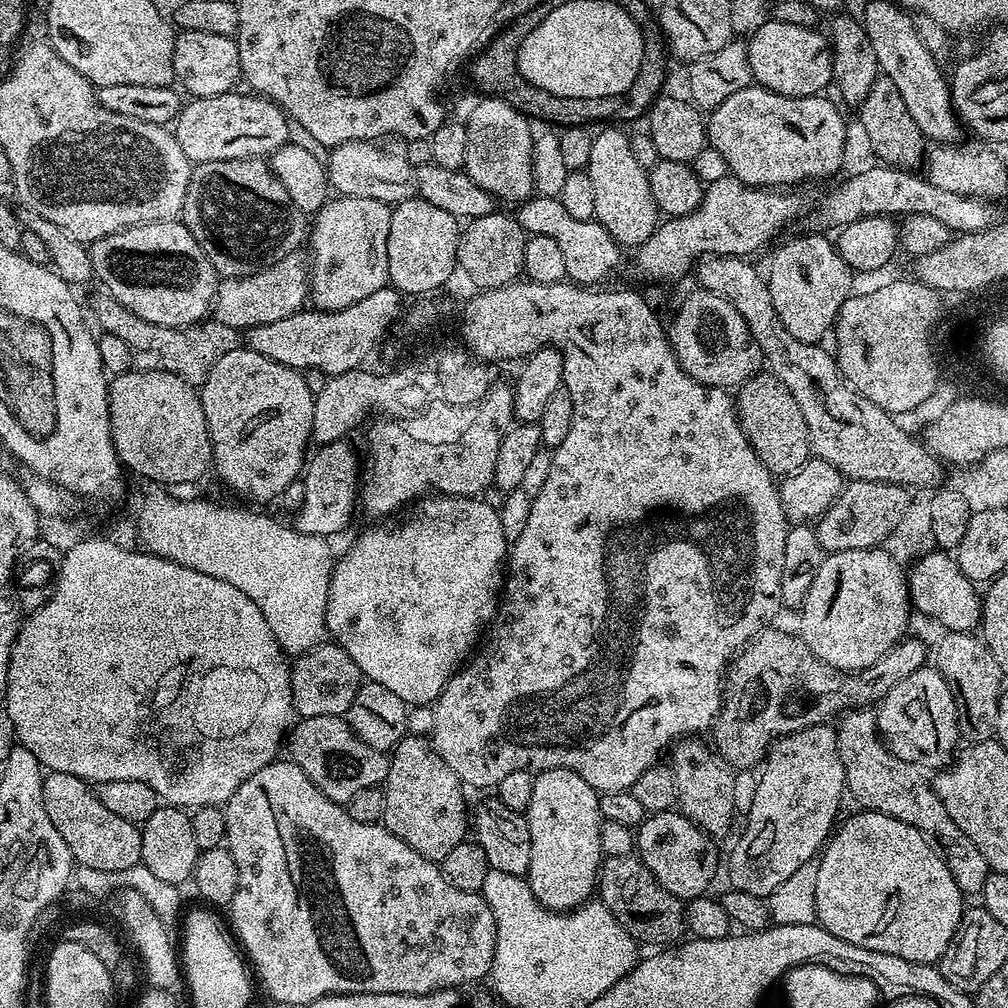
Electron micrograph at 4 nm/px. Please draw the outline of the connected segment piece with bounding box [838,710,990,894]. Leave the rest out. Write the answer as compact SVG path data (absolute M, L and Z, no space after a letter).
M848 710L843 716L844 721L838 724L838 733L847 795L852 795L861 809L881 812L890 818L898 818L898 822L914 826L914 830L921 832L944 859L958 890L965 894L979 894L982 886L986 886L990 871L986 858L982 858L978 846L974 846L958 826L954 826L954 818L946 814L946 806L932 789L929 777L885 746L884 741L878 738L876 717L871 711Z

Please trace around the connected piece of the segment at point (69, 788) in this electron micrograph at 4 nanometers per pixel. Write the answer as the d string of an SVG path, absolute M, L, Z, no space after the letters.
M48 772L42 786L42 802L46 806L46 815L50 817L50 822L54 822L54 830L62 834L66 846L70 846L73 861L79 867L121 872L140 863L140 828L126 822L126 818L118 818L118 814L106 810L89 781L65 772Z

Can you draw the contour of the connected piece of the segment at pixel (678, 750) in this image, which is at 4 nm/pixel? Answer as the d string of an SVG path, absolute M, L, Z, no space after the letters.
M685 738L676 741L670 748L670 767L674 774L676 803L679 811L690 818L713 838L721 838L732 824L738 796L734 792L736 772L731 764L724 761L711 743L703 744L700 738Z

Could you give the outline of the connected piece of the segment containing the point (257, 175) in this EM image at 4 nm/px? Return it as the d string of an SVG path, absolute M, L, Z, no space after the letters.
M264 158L219 160L195 165L186 186L182 223L190 230L190 234L194 234L198 246L202 246L216 273L224 278L249 276L258 270L274 266L274 262L282 262L282 258L293 255L299 249L296 247L299 244L301 247L306 240L305 213L294 206L290 194L286 194L286 186L278 182L272 173L271 163Z

